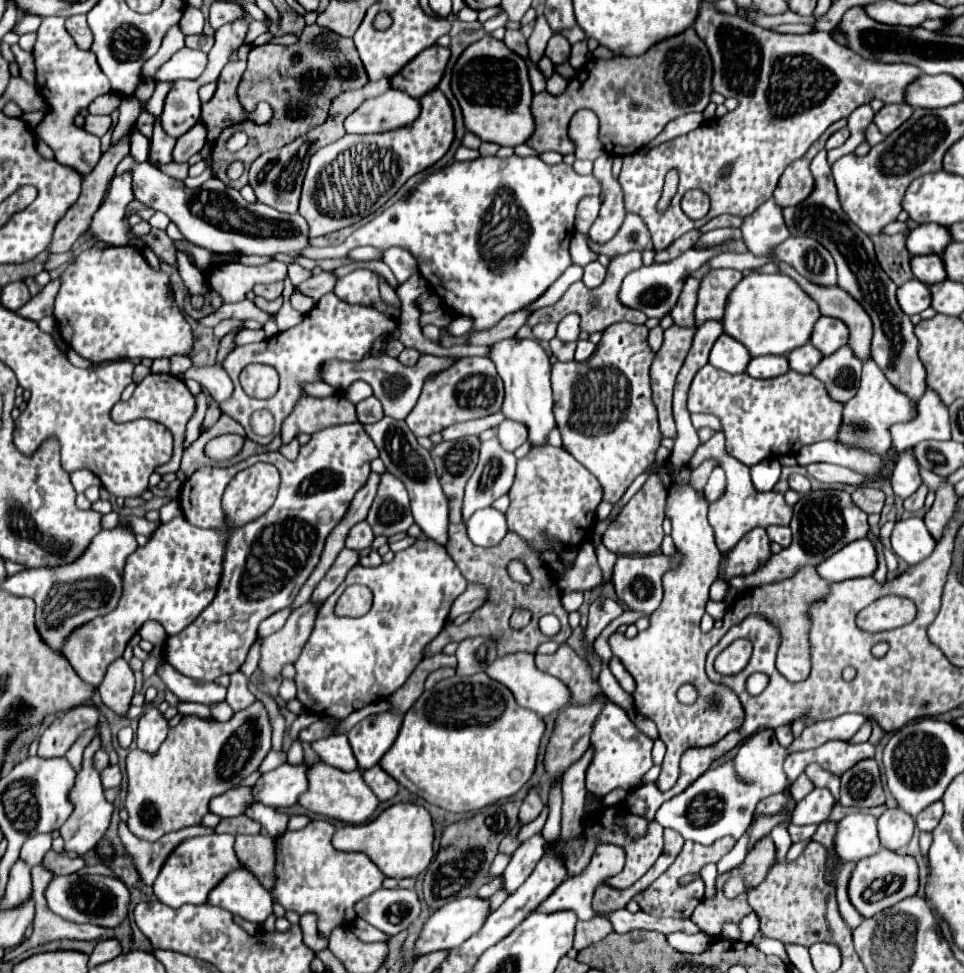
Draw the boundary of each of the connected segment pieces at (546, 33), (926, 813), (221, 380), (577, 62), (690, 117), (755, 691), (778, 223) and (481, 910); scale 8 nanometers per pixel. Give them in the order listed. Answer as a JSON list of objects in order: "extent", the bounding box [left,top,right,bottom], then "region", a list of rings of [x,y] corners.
[{"extent":[527,14,553,62],"region":[[[541,14],[541,16],[535,20],[535,28],[533,28],[533,32],[531,32],[529,40],[527,40],[527,44],[529,44],[529,58],[533,58],[533,62],[539,62],[539,58],[541,58],[543,52],[545,52],[545,44],[547,44],[547,40],[549,40],[551,36],[553,36],[553,30],[551,30],[551,26],[547,24],[545,16]]]},{"extent":[915,800,943,830],"region":[[[939,800],[939,802],[927,806],[927,810],[923,810],[923,814],[919,814],[919,816],[915,818],[917,828],[919,828],[919,830],[933,830],[933,828],[939,824],[941,816],[943,816],[943,802]]]},{"extent":[185,366,233,402],"region":[[[209,366],[209,368],[189,368],[185,372],[185,378],[189,380],[197,380],[213,398],[215,402],[225,402],[227,398],[231,398],[231,390],[233,390],[233,382],[227,376],[227,372],[219,366]]]},{"extent":[569,40,587,68],"region":[[[581,40],[581,42],[573,44],[569,64],[571,64],[573,68],[581,68],[581,66],[585,64],[585,52],[587,52],[587,40]]]},{"extent":[645,114,703,150],"region":[[[685,114],[685,116],[679,116],[679,118],[675,118],[673,122],[669,122],[669,124],[665,126],[665,130],[645,146],[645,150],[655,148],[659,142],[673,140],[673,138],[677,138],[677,136],[683,136],[683,134],[695,130],[701,122],[703,122],[703,116],[701,116],[701,114]]]},{"extent":[746,673,769,696],"region":[[[754,673],[752,674],[746,682],[746,689],[748,693],[752,696],[757,696],[761,694],[769,683],[769,677],[764,673]]]},{"extent":[741,200,789,258],"region":[[[767,200],[755,214],[743,218],[741,224],[743,242],[755,256],[771,258],[771,250],[779,246],[779,240],[789,238],[789,230],[783,222],[783,214],[773,200]]]},{"extent":[413,896,491,956],"region":[[[469,896],[469,898],[457,898],[455,902],[449,902],[447,906],[441,906],[439,910],[435,910],[431,914],[431,918],[425,922],[423,932],[415,944],[413,954],[421,956],[421,954],[429,954],[435,950],[445,950],[445,948],[455,948],[461,946],[467,938],[471,938],[473,934],[477,934],[485,922],[485,918],[489,918],[491,906],[489,900],[483,900],[479,896]]]}]

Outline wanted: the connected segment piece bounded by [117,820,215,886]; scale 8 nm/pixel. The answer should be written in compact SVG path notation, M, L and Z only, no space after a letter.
M123 820L119 822L117 830L119 830L119 836L121 836L121 840L123 840L127 852L131 854L133 864L137 866L137 870L139 870L143 882L149 884L149 886L155 882L155 878L157 878L157 874L161 872L161 866L165 864L165 860L169 858L169 854L171 854L183 840L187 840L187 838L191 838L191 836L205 836L205 834L213 834L213 832L215 832L213 828L207 828L207 826L199 824L199 826L191 826L191 828L173 832L173 834L169 834L169 836L157 840L155 844L151 844L151 842L137 840L137 838L129 832L129 828L127 828L127 824L125 824Z

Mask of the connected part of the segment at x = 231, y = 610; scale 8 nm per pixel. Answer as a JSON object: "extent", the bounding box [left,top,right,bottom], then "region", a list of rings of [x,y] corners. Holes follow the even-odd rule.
{"extent":[165,422,371,682],"region":[[[359,422],[333,426],[333,428],[325,428],[313,434],[309,444],[301,448],[301,454],[295,462],[289,462],[281,452],[263,452],[229,468],[201,468],[189,480],[183,482],[179,502],[181,502],[181,510],[187,522],[197,528],[211,528],[211,530],[223,530],[223,532],[227,530],[223,574],[221,574],[219,588],[217,588],[213,602],[207,606],[207,610],[199,614],[199,618],[191,626],[187,626],[177,636],[169,636],[165,642],[165,658],[183,676],[189,676],[193,680],[213,682],[217,676],[237,672],[241,664],[245,662],[249,648],[257,640],[259,622],[275,614],[277,610],[291,606],[291,598],[295,598],[303,582],[311,576],[313,568],[317,566],[327,534],[331,534],[331,530],[341,522],[343,514],[349,510],[349,504],[355,492],[365,484],[365,440],[371,440],[371,438],[365,434]],[[255,462],[269,462],[277,466],[277,470],[281,472],[279,498],[261,518],[255,518],[249,524],[243,524],[237,528],[225,526],[227,522],[225,522],[225,514],[221,506],[223,490],[237,472],[249,468]]]}

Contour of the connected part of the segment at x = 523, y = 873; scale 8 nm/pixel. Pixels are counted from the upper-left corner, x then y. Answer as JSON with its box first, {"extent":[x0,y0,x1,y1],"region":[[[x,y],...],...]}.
{"extent":[503,832,545,894],"region":[[[537,832],[535,836],[531,836],[529,840],[521,842],[519,848],[513,852],[505,872],[503,872],[503,878],[505,878],[505,890],[509,894],[513,894],[525,880],[527,876],[533,872],[535,864],[539,862],[539,858],[543,856],[545,852],[545,838],[541,832]]]}

